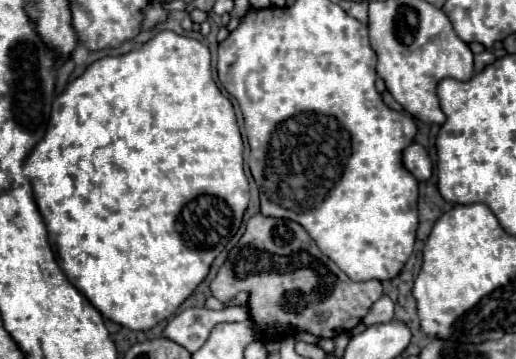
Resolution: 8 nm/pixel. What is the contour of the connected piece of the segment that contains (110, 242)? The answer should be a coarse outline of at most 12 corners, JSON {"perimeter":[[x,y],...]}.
{"perimeter":[[198,39],[54,99],[24,175],[68,281],[144,331],[248,207]]}

